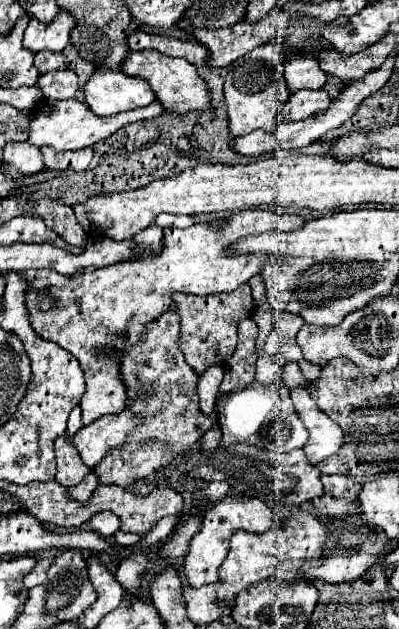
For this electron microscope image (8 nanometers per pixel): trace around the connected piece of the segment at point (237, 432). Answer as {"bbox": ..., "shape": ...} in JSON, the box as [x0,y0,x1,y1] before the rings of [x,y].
{"bbox":[217,379,309,453],"shape":[[[275,379],[275,383],[269,385],[253,381],[243,391],[233,391],[231,395],[223,395],[217,403],[217,415],[219,415],[219,425],[223,429],[221,445],[249,443],[259,449],[267,447],[271,451],[287,453],[291,449],[301,449],[309,435],[281,379]]]}

